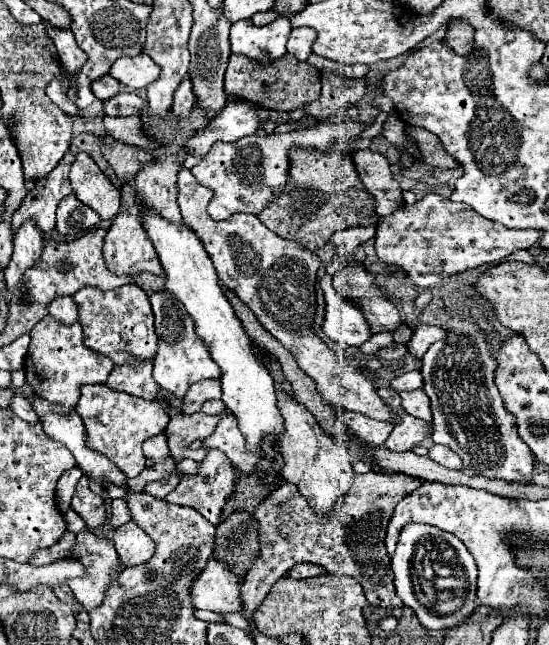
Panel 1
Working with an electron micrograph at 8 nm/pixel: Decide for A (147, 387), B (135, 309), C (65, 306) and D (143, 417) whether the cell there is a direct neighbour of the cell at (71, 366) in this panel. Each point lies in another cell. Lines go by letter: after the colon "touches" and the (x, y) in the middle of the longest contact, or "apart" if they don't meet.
A: touches (109, 373)
B: touches (92, 349)
C: touches (60, 320)
D: touches (85, 385)

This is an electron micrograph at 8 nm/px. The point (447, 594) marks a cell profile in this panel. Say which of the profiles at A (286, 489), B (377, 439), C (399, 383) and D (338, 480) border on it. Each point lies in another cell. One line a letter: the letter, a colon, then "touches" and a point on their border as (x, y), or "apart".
A: touches (394, 584)
B: apart
C: apart
D: apart

